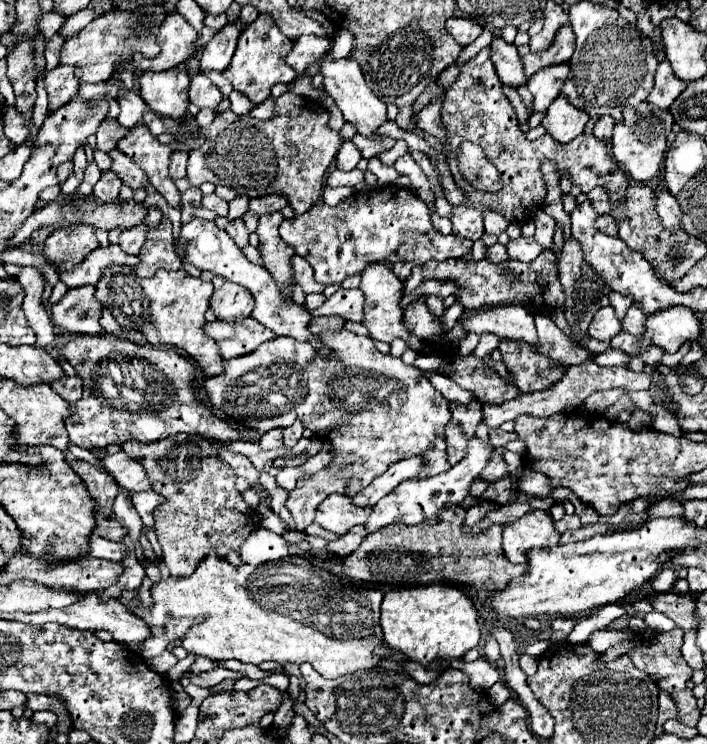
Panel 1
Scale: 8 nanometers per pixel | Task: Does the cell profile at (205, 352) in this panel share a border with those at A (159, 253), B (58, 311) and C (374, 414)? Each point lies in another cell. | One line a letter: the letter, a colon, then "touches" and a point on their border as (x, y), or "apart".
A: touches (155, 272)
B: touches (96, 297)
C: touches (218, 373)

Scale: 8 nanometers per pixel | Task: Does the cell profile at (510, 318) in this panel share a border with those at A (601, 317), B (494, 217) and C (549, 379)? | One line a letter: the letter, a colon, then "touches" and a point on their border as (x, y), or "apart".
A: apart
B: apart
C: touches (516, 339)

